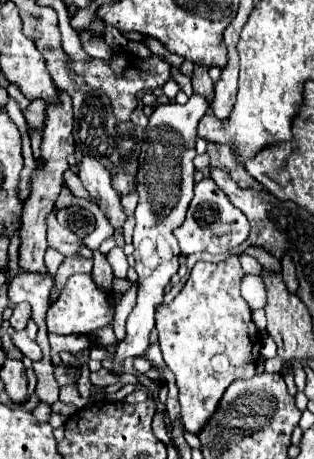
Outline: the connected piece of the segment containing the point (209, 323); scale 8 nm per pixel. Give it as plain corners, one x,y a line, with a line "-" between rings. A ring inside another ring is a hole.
228,256
224,262
210,264
210,262
198,262
184,288
178,292
178,296
170,304
162,304
162,308
156,314
156,330
160,340
160,350
164,356
164,362
176,376
176,386
180,390
180,408
182,408
182,422
184,428
192,434
198,434
206,422
210,422
210,414
218,410
218,402
226,388
238,380
238,378
252,378
256,370
256,360
260,356
262,348
262,336
258,328
252,322
250,308
240,296
240,280
244,276
244,270
240,266
238,256

